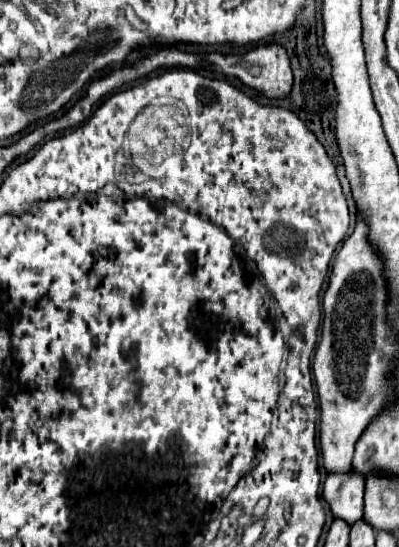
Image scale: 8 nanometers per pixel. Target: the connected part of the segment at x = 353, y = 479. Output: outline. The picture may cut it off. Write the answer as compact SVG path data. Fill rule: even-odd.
M355 469L345 473L327 473L323 485L323 497L329 503L333 515L345 519L351 525L363 517L363 491L365 475Z

